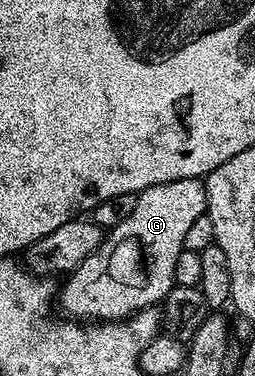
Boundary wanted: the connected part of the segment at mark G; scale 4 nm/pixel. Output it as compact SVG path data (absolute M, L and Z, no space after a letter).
M181 179L180 181L164 181L164 185L152 185L148 189L137 192L138 200L136 201L136 209L132 209L130 216L124 221L120 221L120 225L109 228L105 232L100 249L96 249L96 253L92 253L88 258L80 264L75 271L70 272L65 276L64 282L66 283L56 295L56 303L60 308L62 306L61 314L69 317L75 321L101 321L103 323L117 323L119 319L128 319L130 316L136 314L137 311L143 311L146 307L154 307L161 304L166 298L166 294L169 293L173 287L174 282L174 270L176 269L176 257L180 257L180 253L184 250L185 238L187 236L188 229L191 228L192 223L196 221L198 217L206 214L206 185L202 179Z

